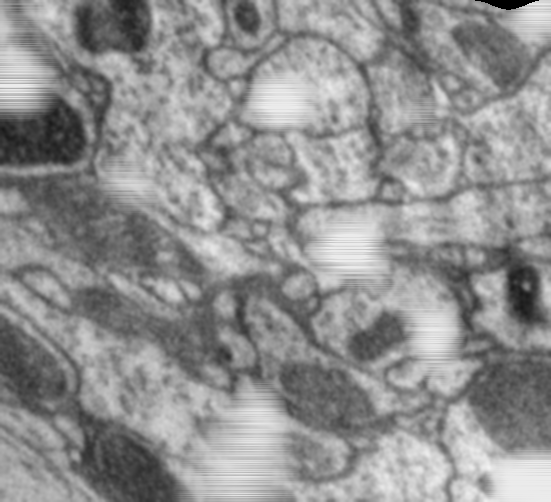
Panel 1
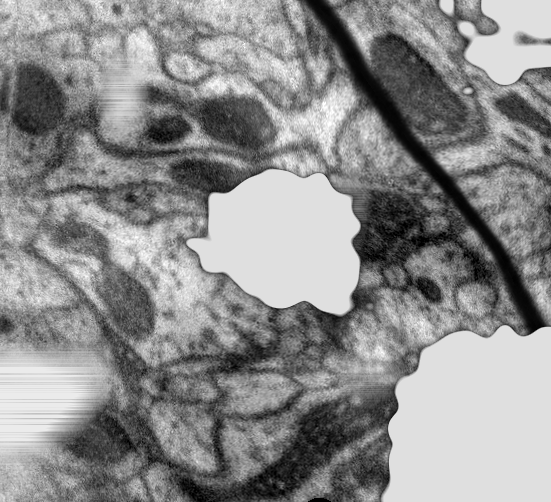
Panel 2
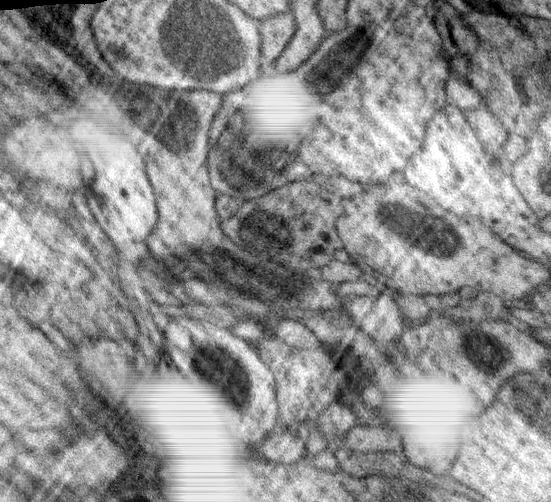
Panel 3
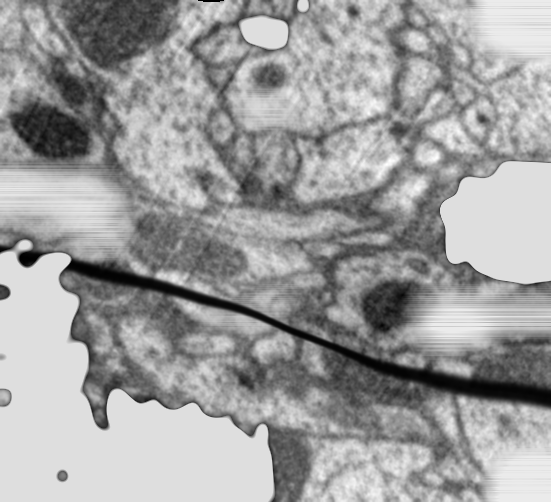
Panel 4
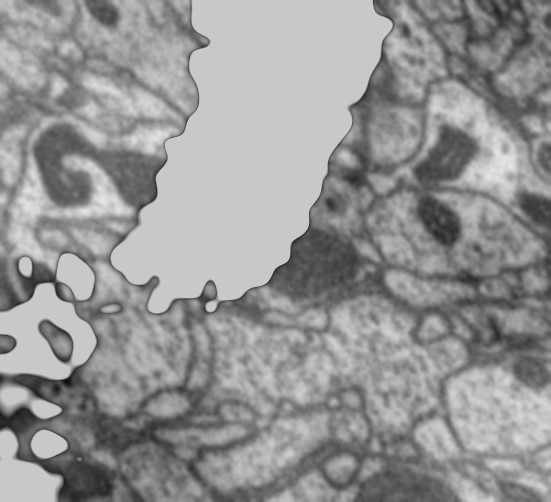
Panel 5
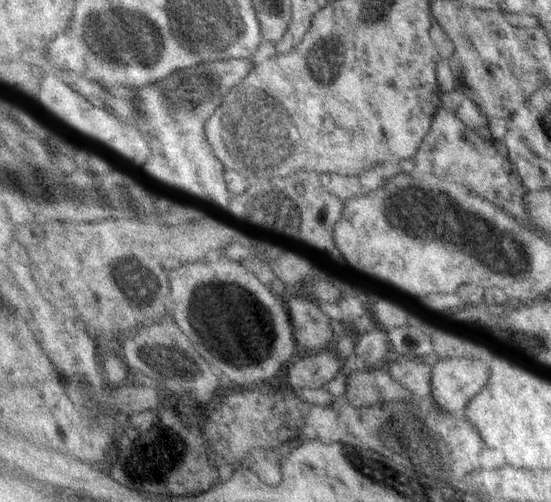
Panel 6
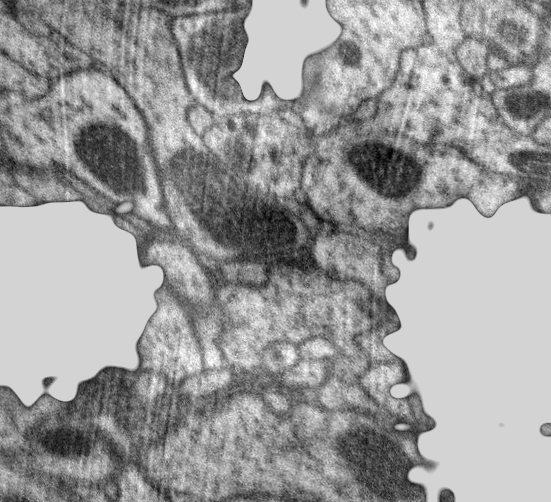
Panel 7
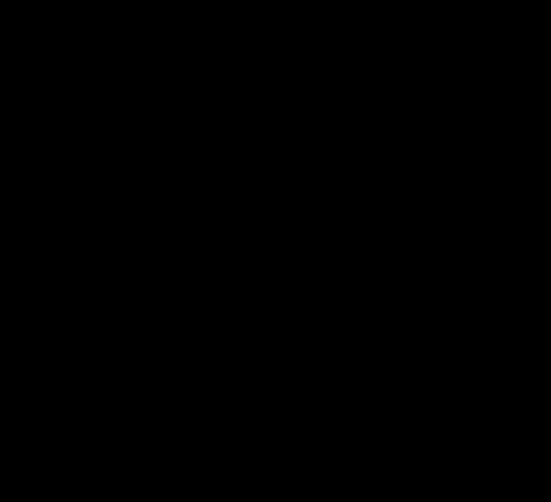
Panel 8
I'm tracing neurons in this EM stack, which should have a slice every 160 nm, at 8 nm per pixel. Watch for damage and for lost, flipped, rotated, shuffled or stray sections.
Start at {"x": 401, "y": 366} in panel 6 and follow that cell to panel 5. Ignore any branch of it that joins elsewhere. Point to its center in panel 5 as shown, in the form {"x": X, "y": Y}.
{"x": 271, "y": 452}

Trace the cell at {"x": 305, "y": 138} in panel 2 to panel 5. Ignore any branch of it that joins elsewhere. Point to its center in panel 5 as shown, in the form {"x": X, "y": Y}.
{"x": 126, "y": 333}

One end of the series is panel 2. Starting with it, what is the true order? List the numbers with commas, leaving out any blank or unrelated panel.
2, 5, 7, 3, 6, 4, 1

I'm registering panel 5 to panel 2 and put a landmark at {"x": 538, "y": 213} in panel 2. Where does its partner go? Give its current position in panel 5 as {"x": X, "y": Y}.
{"x": 494, "y": 250}

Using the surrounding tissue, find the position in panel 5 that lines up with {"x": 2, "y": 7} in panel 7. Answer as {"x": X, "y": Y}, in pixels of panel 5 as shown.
{"x": 54, "y": 38}

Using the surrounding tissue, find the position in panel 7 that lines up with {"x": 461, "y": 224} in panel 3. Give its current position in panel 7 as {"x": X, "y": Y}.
{"x": 432, "y": 140}

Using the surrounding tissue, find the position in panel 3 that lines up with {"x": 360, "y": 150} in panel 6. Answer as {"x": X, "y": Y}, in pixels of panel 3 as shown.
{"x": 353, "y": 151}

